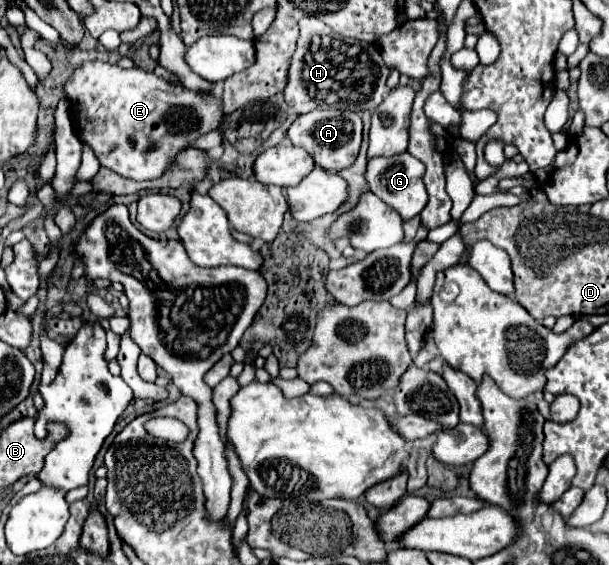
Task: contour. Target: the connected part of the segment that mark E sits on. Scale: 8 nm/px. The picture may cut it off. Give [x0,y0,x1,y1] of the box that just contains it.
[64,61,226,181]

